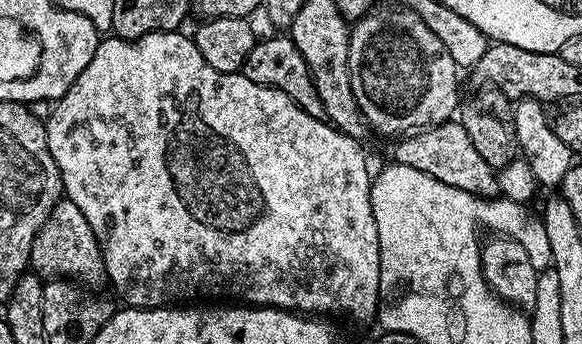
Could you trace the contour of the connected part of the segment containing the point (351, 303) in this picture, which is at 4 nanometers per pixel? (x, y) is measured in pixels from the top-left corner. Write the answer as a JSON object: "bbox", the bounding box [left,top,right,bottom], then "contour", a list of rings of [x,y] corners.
{"bbox":[45,31,381,321],"contour":[[[174,31],[172,33],[148,33],[134,41],[125,41],[116,35],[106,36],[98,40],[95,47],[95,55],[91,55],[91,63],[83,67],[79,79],[75,79],[72,87],[64,93],[62,97],[52,106],[53,114],[47,117],[45,130],[47,131],[47,147],[51,151],[51,159],[55,159],[55,167],[59,167],[61,176],[61,188],[64,196],[79,211],[83,211],[83,216],[87,218],[87,223],[91,223],[93,234],[97,236],[97,242],[101,245],[101,254],[105,256],[105,271],[108,284],[117,288],[117,293],[122,297],[126,306],[134,309],[160,309],[172,306],[174,303],[193,303],[197,293],[202,293],[205,297],[213,297],[218,293],[221,299],[232,299],[237,303],[244,303],[250,307],[268,307],[270,309],[288,309],[296,311],[302,315],[329,315],[325,313],[338,313],[341,317],[351,317],[355,321],[371,321],[377,315],[377,302],[381,300],[379,295],[379,271],[381,270],[381,260],[379,259],[379,231],[375,227],[375,211],[371,211],[371,172],[369,165],[365,162],[365,153],[362,142],[349,137],[346,133],[341,133],[329,124],[328,121],[307,115],[307,111],[300,109],[296,103],[283,91],[272,89],[259,83],[251,83],[244,72],[224,73],[215,71],[203,55],[199,55],[199,47],[195,47],[192,36],[184,32]]]}

